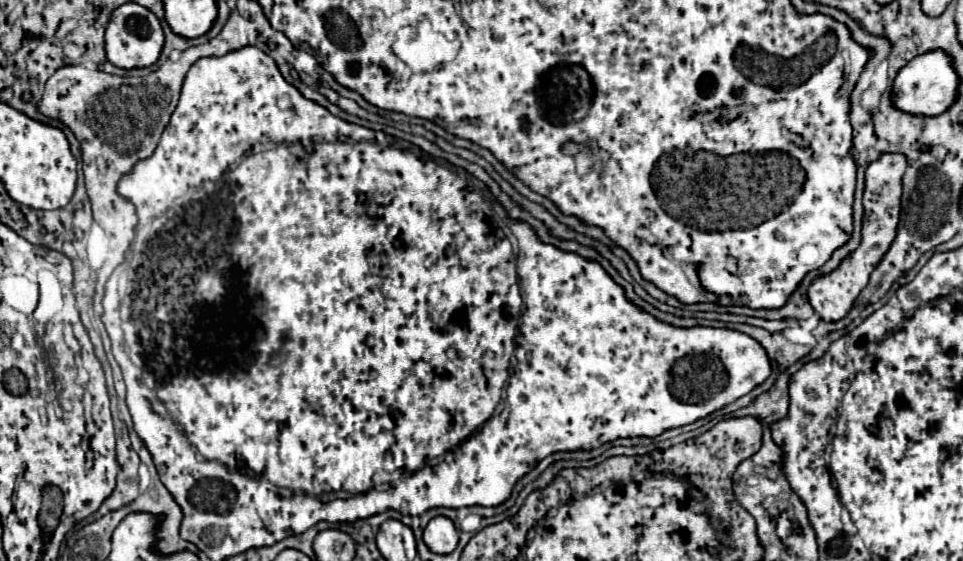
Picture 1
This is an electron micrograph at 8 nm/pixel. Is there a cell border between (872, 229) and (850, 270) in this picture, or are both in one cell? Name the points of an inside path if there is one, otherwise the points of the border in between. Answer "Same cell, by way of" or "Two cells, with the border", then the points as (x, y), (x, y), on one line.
Same cell, by way of (862, 249)

